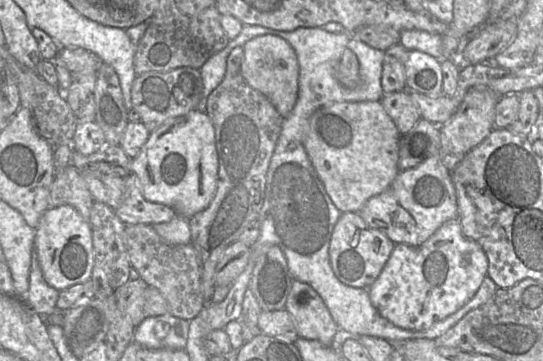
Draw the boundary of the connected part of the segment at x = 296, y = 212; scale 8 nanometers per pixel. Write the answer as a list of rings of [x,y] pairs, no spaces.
[[[245,24],[235,38],[229,40],[224,48],[212,55],[199,69],[203,82],[203,98],[206,99],[223,80],[231,50],[263,34],[278,35],[295,50],[299,64],[298,97],[290,114],[283,119],[269,162],[263,204],[257,219],[259,237],[250,247],[250,258],[245,269],[231,284],[234,308],[230,311],[230,321],[241,319],[244,294],[248,290],[254,264],[262,253],[262,247],[275,245],[281,249],[292,278],[310,285],[320,295],[340,331],[353,337],[367,335],[390,342],[438,338],[442,335],[439,325],[424,331],[409,331],[395,326],[383,318],[373,306],[366,288],[347,286],[335,276],[329,260],[329,245],[333,229],[342,212],[326,193],[304,148],[309,120],[321,107],[337,102],[382,100],[384,51],[352,38],[351,33],[331,33],[323,27],[299,27],[283,31],[257,24]]]

